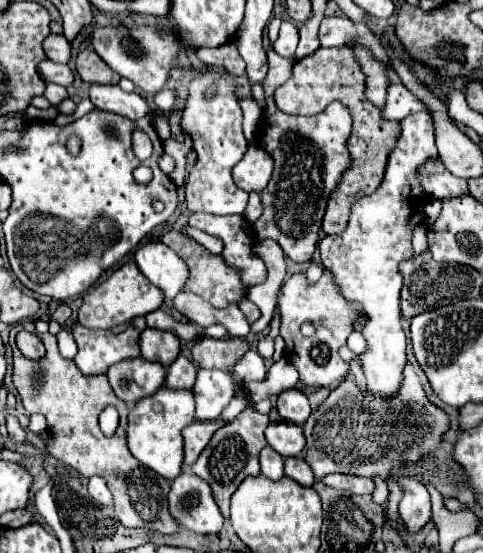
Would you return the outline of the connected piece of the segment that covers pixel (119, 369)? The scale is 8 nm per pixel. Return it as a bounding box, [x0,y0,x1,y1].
[107,356,165,406]

